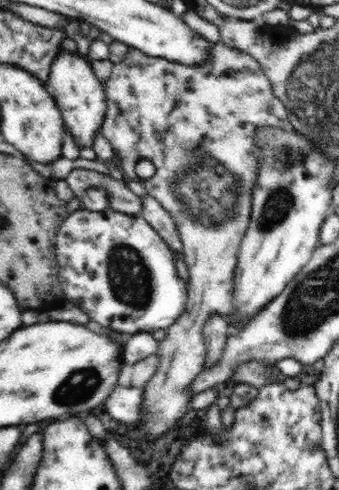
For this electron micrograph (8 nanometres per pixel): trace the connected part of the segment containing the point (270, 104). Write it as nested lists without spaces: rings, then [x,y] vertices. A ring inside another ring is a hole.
[[[217,41],[211,45],[203,62],[202,65],[189,67],[168,59],[150,57],[129,46],[124,61],[116,64],[110,78],[103,82],[107,108],[100,130],[111,143],[126,178],[140,181],[149,195],[157,199],[172,216],[180,234],[183,260],[189,273],[186,307],[182,315],[166,329],[165,338],[160,341],[158,349],[160,367],[144,385],[142,406],[145,419],[138,425],[144,426],[148,443],[153,437],[166,434],[178,426],[188,410],[194,397],[189,394],[188,386],[205,368],[206,346],[202,329],[206,319],[210,315],[226,318],[232,313],[234,271],[252,213],[251,191],[258,169],[252,157],[255,131],[260,126],[284,128],[289,125],[286,106],[274,95],[270,80],[258,60],[250,54]],[[140,159],[154,163],[155,173],[152,177],[142,179],[136,174],[134,167]]]

